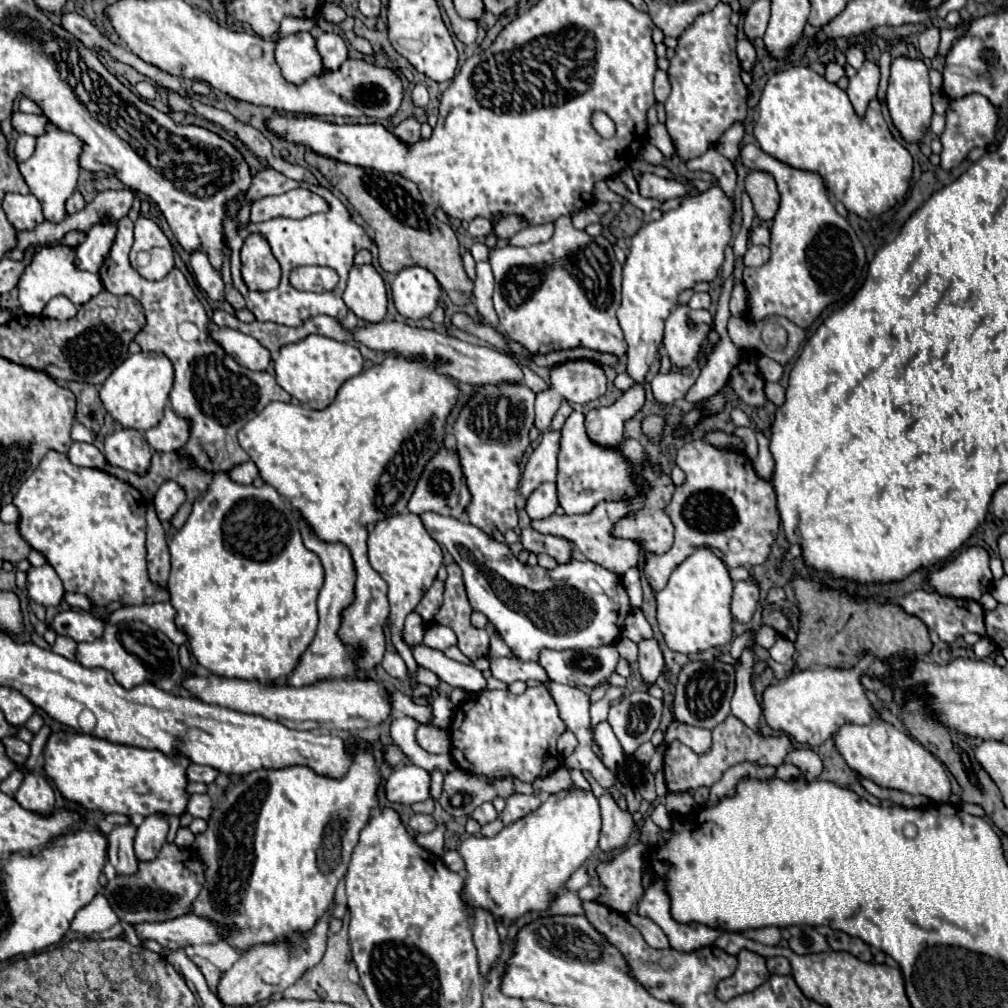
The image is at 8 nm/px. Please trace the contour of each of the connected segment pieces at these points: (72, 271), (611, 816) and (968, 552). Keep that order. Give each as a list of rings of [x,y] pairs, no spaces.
[[[40,247],[36,251],[36,257],[32,259],[32,265],[28,265],[28,269],[22,273],[22,277],[18,281],[18,301],[20,301],[20,307],[24,309],[24,313],[40,315],[42,309],[46,307],[46,303],[56,295],[66,295],[72,303],[84,305],[92,297],[96,297],[102,289],[104,287],[102,287],[102,281],[98,275],[76,269],[72,247],[54,247],[54,249]]]
[[[610,795],[598,799],[602,809],[602,835],[600,835],[600,849],[610,853],[614,849],[622,849],[632,833],[634,821],[628,811],[620,811]]]
[[[968,547],[942,569],[930,573],[928,581],[948,597],[980,601],[982,593],[990,591],[992,585],[988,553],[982,547]]]

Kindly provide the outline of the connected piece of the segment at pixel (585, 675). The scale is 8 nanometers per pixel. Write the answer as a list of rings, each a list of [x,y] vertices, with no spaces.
[[[604,645],[596,649],[568,649],[568,651],[540,651],[540,667],[556,683],[576,685],[576,687],[596,687],[604,683],[618,663],[620,655],[614,645]]]

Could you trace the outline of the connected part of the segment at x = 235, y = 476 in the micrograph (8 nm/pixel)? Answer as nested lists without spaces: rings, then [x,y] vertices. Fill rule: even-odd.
[[[252,461],[244,463],[244,465],[236,465],[236,469],[230,469],[228,475],[232,477],[232,481],[242,483],[242,485],[252,485],[252,481],[258,477],[258,469]]]

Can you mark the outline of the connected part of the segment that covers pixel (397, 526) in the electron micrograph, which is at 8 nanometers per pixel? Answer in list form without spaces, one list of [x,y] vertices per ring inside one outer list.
[[[402,513],[388,519],[382,519],[376,523],[374,531],[368,537],[368,557],[370,565],[380,577],[388,583],[388,599],[390,599],[390,633],[392,643],[400,657],[406,661],[408,669],[416,671],[416,661],[408,645],[404,645],[400,633],[402,625],[408,613],[414,611],[414,607],[420,603],[424,593],[430,589],[430,585],[436,579],[436,573],[442,565],[442,549],[440,545],[428,535],[422,521],[414,513]]]

